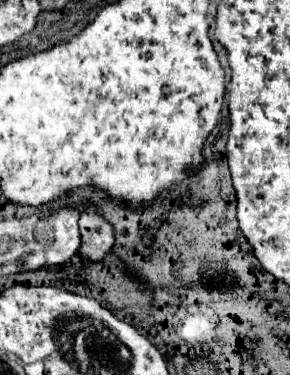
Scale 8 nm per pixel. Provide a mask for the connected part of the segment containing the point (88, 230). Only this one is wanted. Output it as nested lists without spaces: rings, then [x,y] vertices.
[[[84,208],[80,214],[80,234],[82,246],[78,252],[88,260],[102,260],[104,254],[114,246],[112,224],[108,224],[108,220],[104,220],[102,214],[92,208]]]

